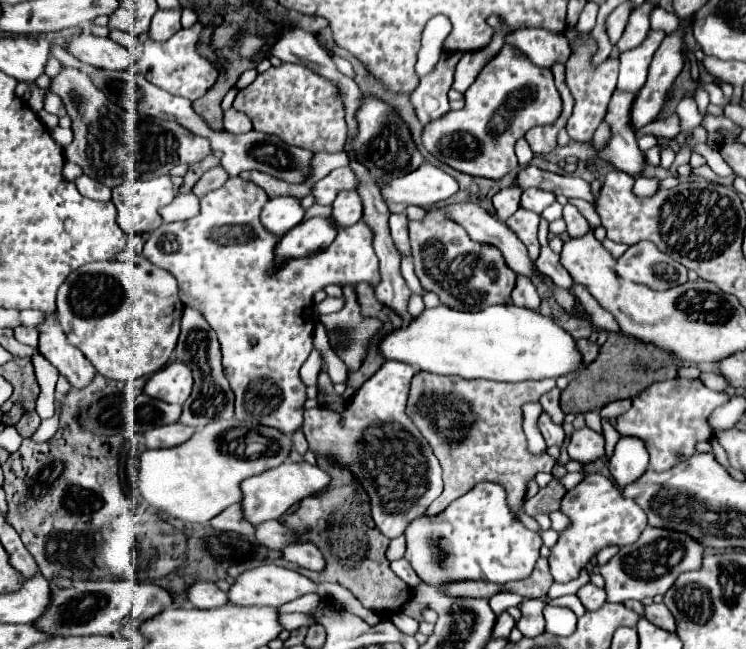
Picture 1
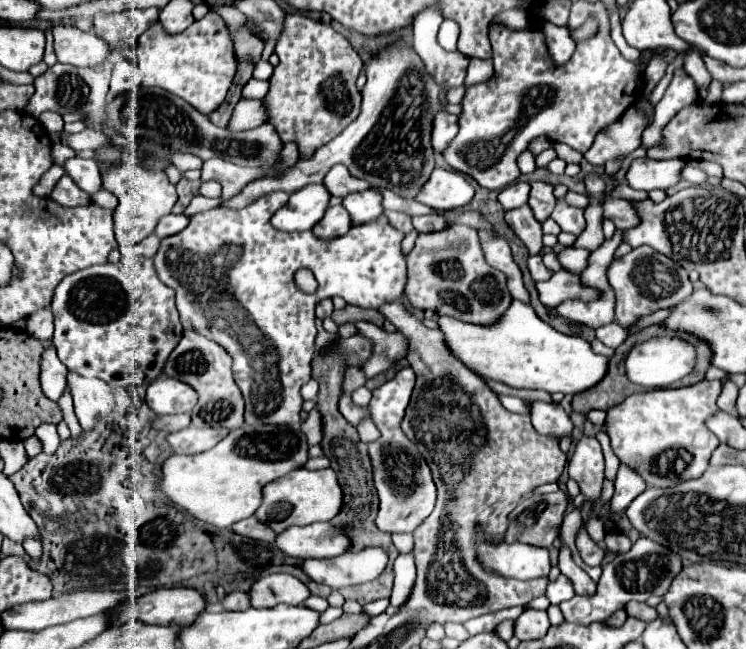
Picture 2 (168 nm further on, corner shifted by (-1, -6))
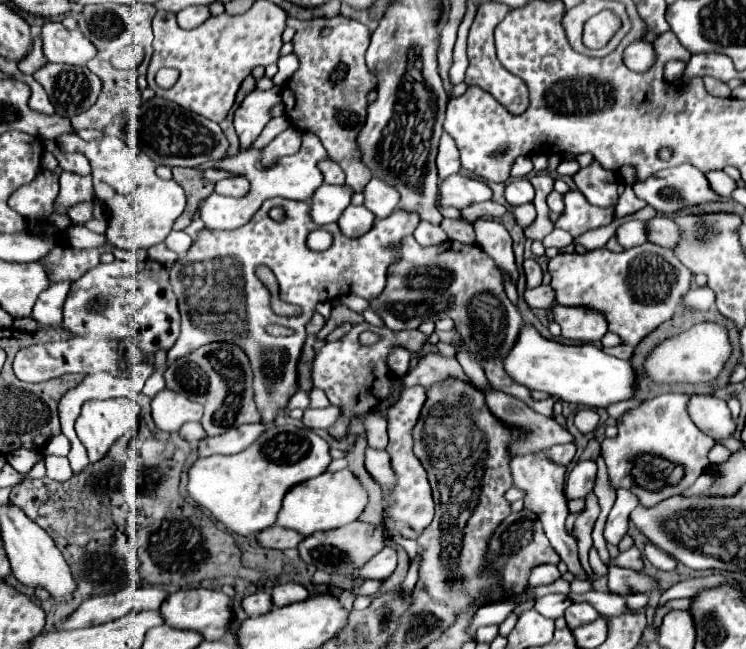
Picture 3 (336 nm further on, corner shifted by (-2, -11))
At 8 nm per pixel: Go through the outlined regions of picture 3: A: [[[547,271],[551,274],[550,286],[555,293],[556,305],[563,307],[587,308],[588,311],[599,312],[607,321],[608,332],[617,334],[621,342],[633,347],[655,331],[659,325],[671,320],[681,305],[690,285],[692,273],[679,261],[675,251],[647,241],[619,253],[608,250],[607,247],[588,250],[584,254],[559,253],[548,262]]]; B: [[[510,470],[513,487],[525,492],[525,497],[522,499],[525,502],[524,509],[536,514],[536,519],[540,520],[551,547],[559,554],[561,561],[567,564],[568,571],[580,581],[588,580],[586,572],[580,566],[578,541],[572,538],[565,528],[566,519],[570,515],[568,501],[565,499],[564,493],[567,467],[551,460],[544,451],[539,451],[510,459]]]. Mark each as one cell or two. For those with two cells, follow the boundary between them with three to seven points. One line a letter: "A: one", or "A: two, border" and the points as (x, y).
A: one
B: one

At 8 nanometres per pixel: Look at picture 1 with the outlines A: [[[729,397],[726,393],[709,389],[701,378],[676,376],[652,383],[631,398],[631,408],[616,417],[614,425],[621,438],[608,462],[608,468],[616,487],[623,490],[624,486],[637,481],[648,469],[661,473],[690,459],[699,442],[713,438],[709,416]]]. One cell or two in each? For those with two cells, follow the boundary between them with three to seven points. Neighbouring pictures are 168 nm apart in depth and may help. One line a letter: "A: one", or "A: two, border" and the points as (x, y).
A: two, border (621, 436), (636, 436), (644, 444), (649, 456), (648, 468)

